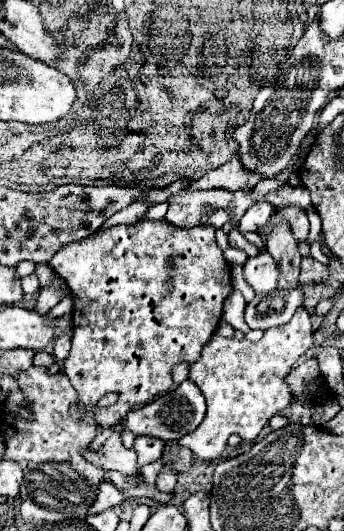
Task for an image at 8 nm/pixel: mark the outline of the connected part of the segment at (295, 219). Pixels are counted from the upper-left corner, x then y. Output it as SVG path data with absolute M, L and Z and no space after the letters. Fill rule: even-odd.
M289 206L289 208L281 208L281 210L275 210L275 214L271 216L271 220L267 220L267 224L263 228L259 228L259 236L261 238L267 238L269 232L273 230L273 226L281 224L281 222L287 222L293 230L293 236L295 240L301 244L307 240L307 234L309 234L309 220L307 220L307 214L297 208L297 206Z

